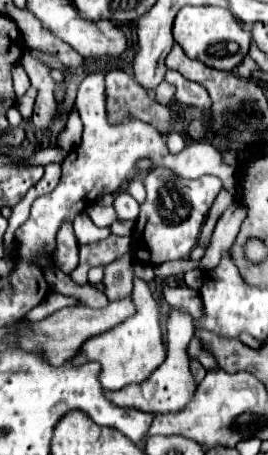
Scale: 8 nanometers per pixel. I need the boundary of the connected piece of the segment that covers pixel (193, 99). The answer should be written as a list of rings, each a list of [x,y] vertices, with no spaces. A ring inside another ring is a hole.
[[[167,69],[165,81],[175,87],[175,99],[179,103],[185,103],[185,105],[201,109],[201,111],[211,107],[211,99],[207,95],[207,91],[201,85],[197,85],[193,81],[187,81],[181,73],[175,73],[175,71]]]

